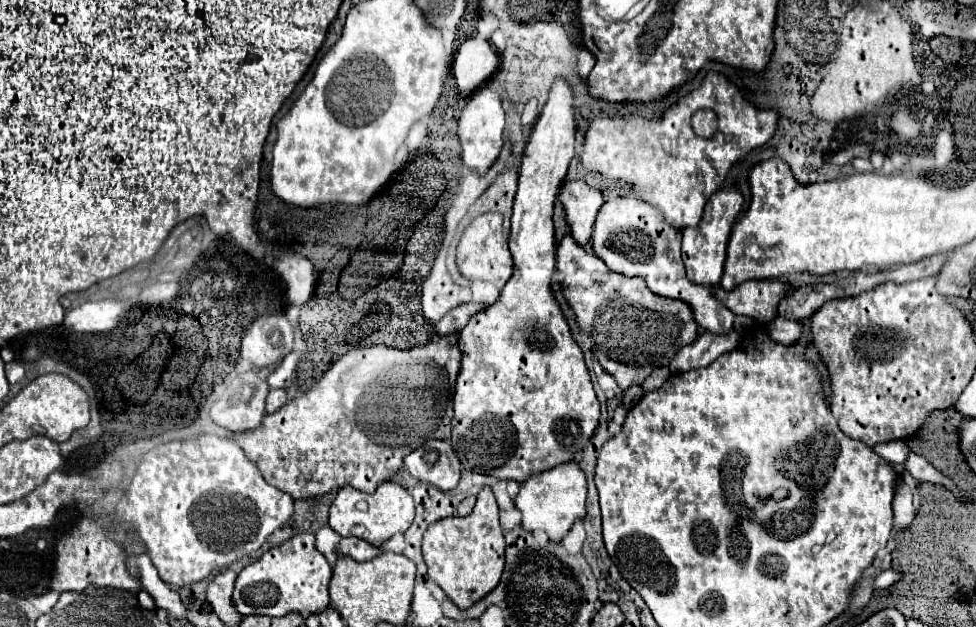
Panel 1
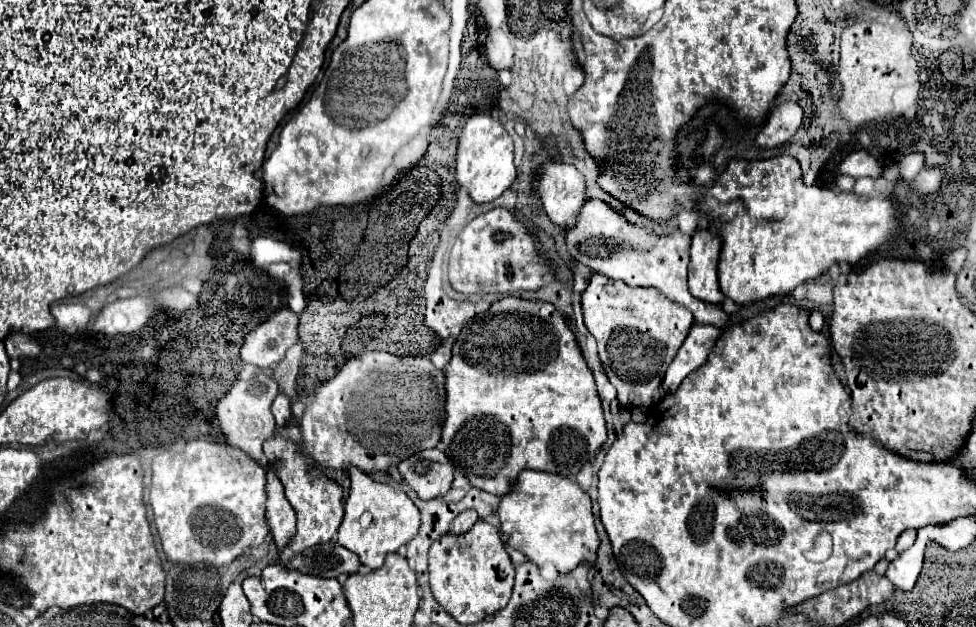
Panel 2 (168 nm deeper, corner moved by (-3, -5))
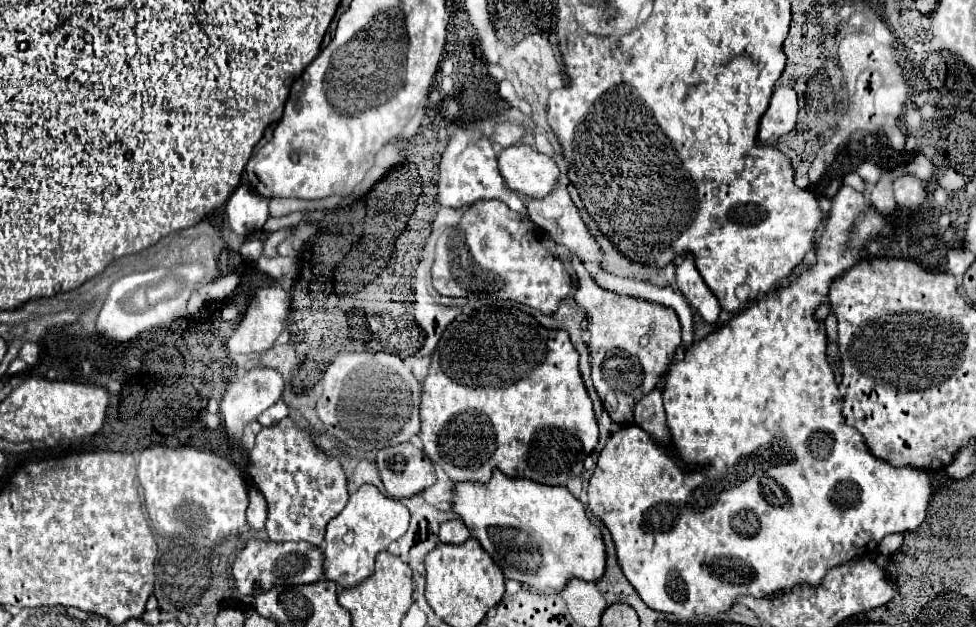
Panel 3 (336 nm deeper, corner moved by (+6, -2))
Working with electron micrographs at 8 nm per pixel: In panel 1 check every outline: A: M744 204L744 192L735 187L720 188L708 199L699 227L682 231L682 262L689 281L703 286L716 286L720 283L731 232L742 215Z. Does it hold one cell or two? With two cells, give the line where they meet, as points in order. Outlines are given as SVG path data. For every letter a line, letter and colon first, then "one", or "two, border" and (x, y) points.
A: one

